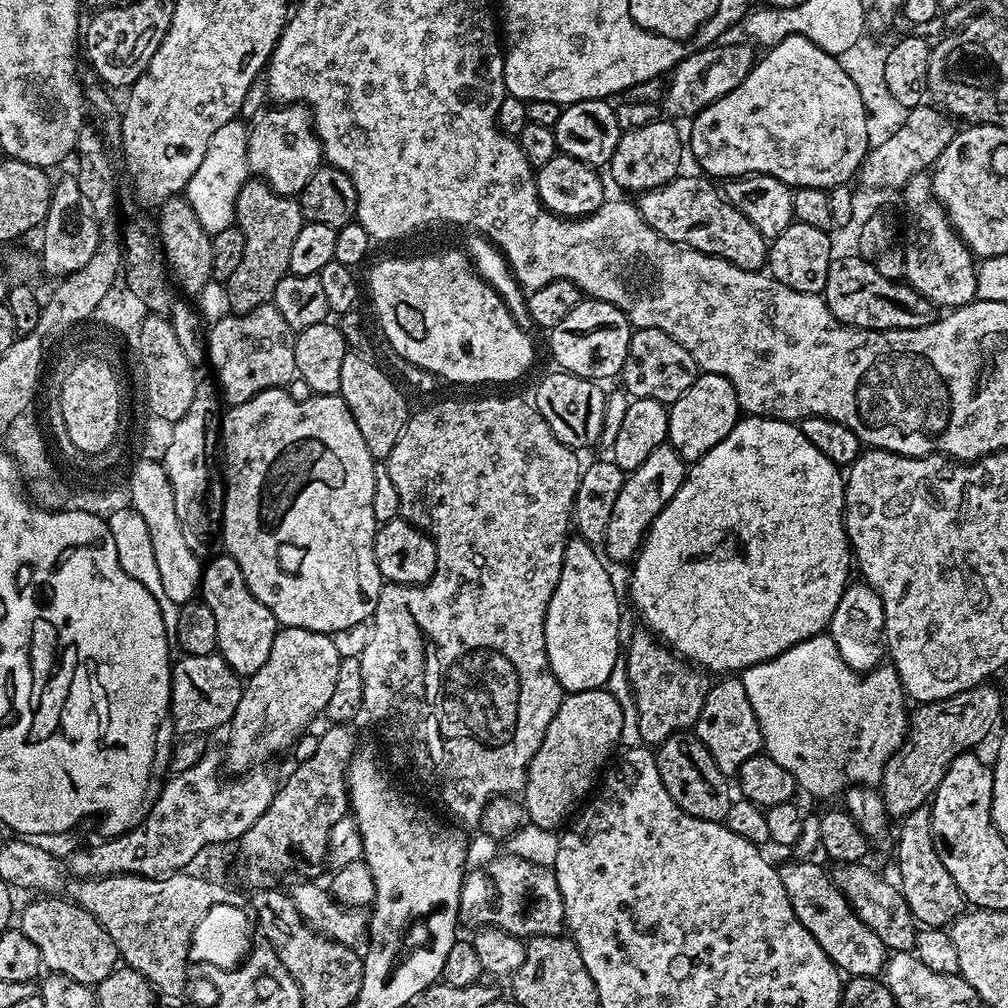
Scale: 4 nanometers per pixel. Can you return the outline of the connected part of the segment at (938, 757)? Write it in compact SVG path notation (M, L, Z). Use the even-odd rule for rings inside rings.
M985 682L945 700L935 700L911 709L906 747L891 756L884 768L882 795L889 817L903 818L916 808L923 807L938 790L942 778L946 778L950 762L969 750L976 750L991 734L996 719L1002 716L1002 696L992 686Z

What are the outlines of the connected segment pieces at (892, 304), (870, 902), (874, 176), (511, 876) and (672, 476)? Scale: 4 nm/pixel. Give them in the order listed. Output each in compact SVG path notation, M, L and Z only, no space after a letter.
M837 255L833 259L822 295L834 318L854 328L868 328L871 332L885 332L891 328L921 328L934 320L928 301L907 282L878 274L875 263L860 256Z
M867 863L842 864L831 869L830 875L836 884L836 889L848 899L853 910L882 938L885 948L889 953L912 952L916 946L916 933L918 925L910 906L906 906L906 898L900 893L895 883L887 884L872 868L867 868Z
M921 106L913 108L907 113L905 120L898 130L877 148L871 149L864 157L864 162L860 166L858 180L865 184L868 190L884 190L880 188L903 189L904 183L911 176L931 169L936 160L946 150L952 139L955 138L958 128L954 126L953 117L939 107Z
M504 854L488 872L469 871L464 877L460 918L466 925L501 928L521 938L559 936L565 931L564 903L555 871L511 854Z
M665 442L658 446L658 450L650 453L650 458L638 466L638 470L627 473L624 485L614 502L614 514L610 514L610 526L606 526L602 552L609 561L635 561L636 554L644 545L644 538L648 534L648 527L662 514L662 510L678 494L686 475L686 462L677 454L671 444Z

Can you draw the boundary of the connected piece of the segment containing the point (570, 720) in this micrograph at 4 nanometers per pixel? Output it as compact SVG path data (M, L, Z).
M605 688L573 692L565 695L558 708L558 713L551 719L542 740L538 753L534 754L531 764L525 773L525 782L522 789L522 806L527 819L538 825L540 829L559 829L593 791L604 762L613 755L613 748L619 745L624 724L623 708L616 698Z

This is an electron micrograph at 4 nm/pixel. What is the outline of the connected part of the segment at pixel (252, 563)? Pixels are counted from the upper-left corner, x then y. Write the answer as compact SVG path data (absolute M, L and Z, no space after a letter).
M271 388L262 394L258 394L254 398L250 398L241 404L233 404L223 413L222 423L218 433L218 444L222 449L222 483L224 485L224 519L222 521L222 544L226 547L227 555L234 558L234 562L238 562L238 570L242 570L242 578L246 578L246 586L250 590L250 594L254 594L254 598L258 598L258 602L262 602L262 606L266 606L270 610L270 614L274 614L277 625L285 628L305 628L306 630L314 630L315 632L326 632L329 634L337 634L336 632L344 632L347 628L356 628L360 623L371 621L372 615L376 612L378 606L378 598L380 597L380 589L382 581L380 571L378 570L378 562L374 562L374 538L376 537L376 529L378 527L374 518L374 474L378 467L377 461L373 460L370 450L366 450L366 441L362 438L362 433L358 431L357 424L350 414L350 410L346 406L346 402L339 394L330 396L321 396L312 394L307 397L309 400L295 400L284 388Z

